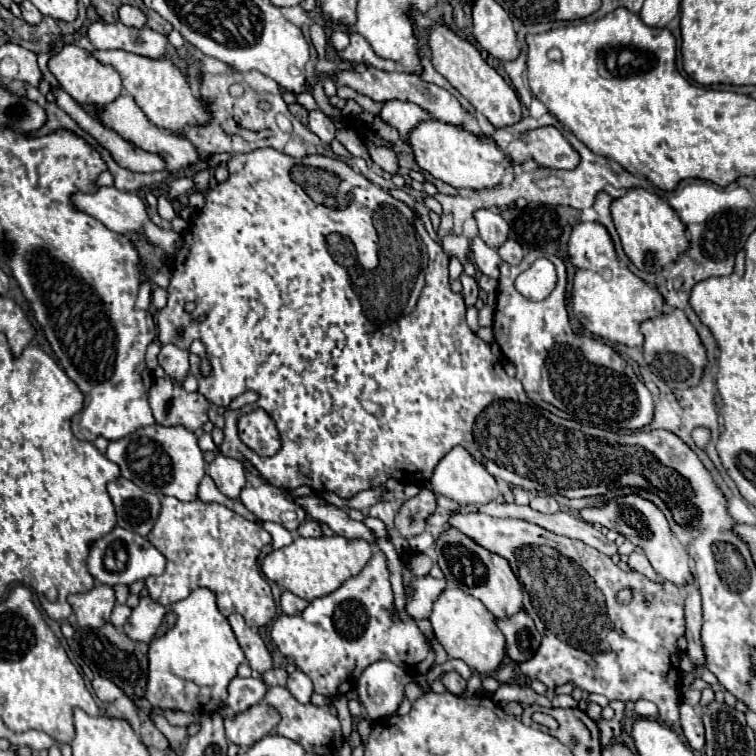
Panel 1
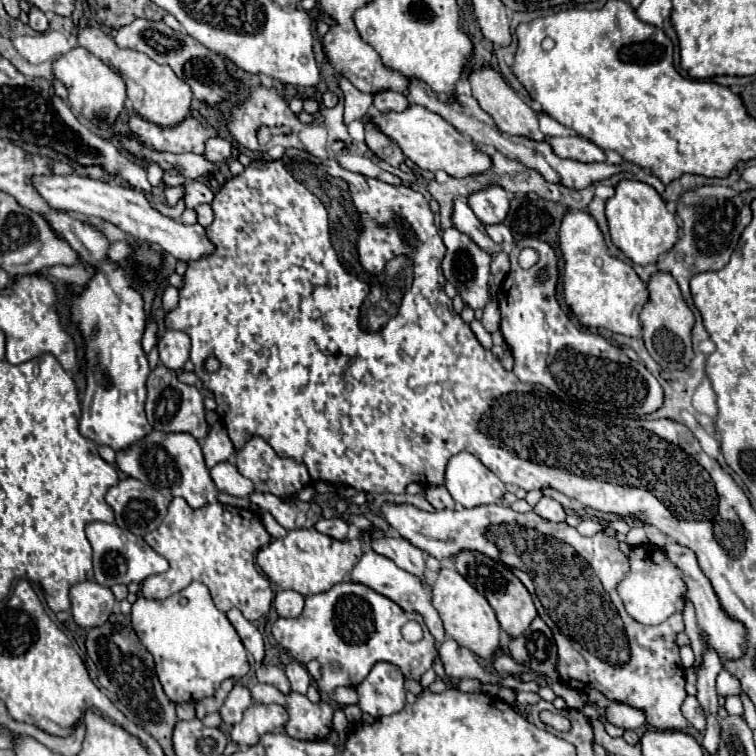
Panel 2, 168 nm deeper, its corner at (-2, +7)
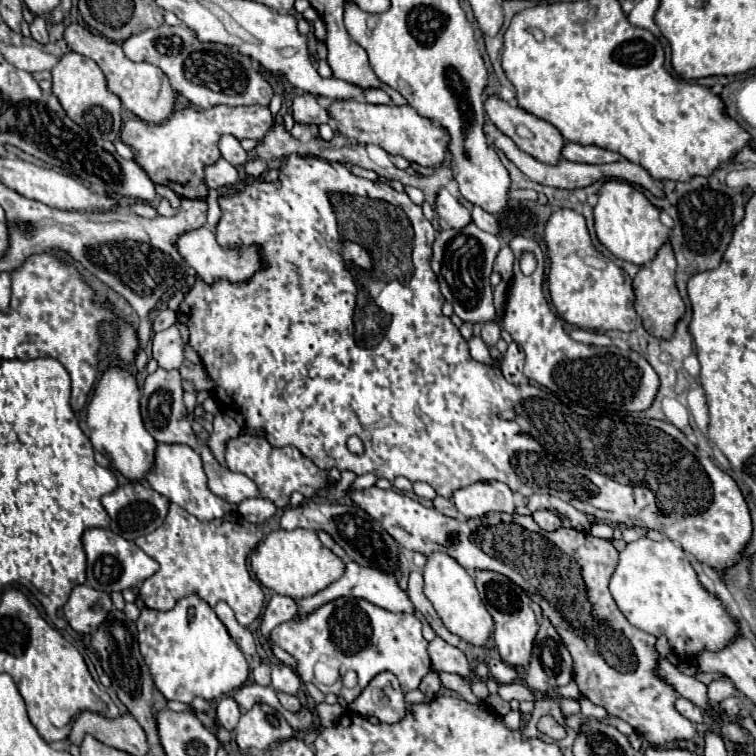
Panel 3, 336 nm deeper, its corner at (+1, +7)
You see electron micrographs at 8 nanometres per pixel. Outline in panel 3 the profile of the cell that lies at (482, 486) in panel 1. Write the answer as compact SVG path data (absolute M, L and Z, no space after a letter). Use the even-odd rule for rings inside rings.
M476 481L456 489L452 501L464 517L482 517L492 511L514 511L514 495L510 487L500 481Z

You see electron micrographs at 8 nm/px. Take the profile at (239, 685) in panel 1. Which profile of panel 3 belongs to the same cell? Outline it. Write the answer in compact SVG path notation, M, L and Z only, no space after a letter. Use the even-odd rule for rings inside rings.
M222 697L220 703L216 705L216 719L224 729L232 731L234 725L238 723L238 719L240 719L238 703L232 697Z

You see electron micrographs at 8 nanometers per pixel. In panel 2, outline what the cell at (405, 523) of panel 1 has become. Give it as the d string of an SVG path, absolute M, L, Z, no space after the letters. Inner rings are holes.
M429 487L425 491L425 497L435 509L455 509L455 501L445 487Z

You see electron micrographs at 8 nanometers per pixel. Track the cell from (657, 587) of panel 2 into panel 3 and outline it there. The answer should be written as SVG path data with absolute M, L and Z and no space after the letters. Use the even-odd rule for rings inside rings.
M642 537L628 543L610 579L610 593L634 627L656 637L666 635L674 653L684 655L688 663L694 663L702 649L722 649L738 633L734 617L720 599L700 585L688 555L670 539L652 541Z

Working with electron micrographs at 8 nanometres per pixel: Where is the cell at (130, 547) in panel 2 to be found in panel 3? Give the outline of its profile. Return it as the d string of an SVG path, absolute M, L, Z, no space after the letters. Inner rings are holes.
M102 527L86 529L82 543L88 557L86 583L94 589L102 589L104 593L132 589L140 585L142 581L146 581L148 577L152 577L160 569L160 565L152 557L148 557L140 547L136 547L136 543L126 541L124 537L112 533L110 529L102 529Z

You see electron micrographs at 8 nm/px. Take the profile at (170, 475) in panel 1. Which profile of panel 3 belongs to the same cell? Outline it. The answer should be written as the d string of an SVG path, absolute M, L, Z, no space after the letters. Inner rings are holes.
M158 443L154 453L152 469L148 469L144 481L164 497L168 497L172 503L178 503L182 509L192 513L200 521L212 521L216 517L224 517L234 511L234 505L224 501L222 497L214 495L206 485L206 473L202 469L200 455L188 447L178 443Z

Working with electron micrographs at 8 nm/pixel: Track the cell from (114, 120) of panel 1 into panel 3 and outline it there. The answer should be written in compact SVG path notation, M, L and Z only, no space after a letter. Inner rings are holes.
M222 135L220 143L218 143L218 149L220 149L222 157L224 157L228 163L232 163L234 167L236 167L236 165L244 165L244 161L246 161L246 151L242 149L240 141L238 141L234 135Z

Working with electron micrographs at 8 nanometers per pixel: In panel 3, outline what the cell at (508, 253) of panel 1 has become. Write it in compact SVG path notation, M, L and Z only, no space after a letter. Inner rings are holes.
M474 207L474 209L472 209L472 221L474 221L476 227L480 227L480 229L486 231L486 233L498 235L498 231L500 231L496 217L490 215L490 213L486 213L486 211L480 209L480 207Z

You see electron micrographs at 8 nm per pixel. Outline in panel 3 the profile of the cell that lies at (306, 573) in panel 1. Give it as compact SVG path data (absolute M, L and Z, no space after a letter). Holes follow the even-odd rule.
M276 529L272 531L250 555L250 567L258 581L272 589L274 593L288 595L292 599L312 597L314 593L326 589L330 583L338 581L344 571L346 563L334 555L328 547L322 545L316 531L308 529Z

